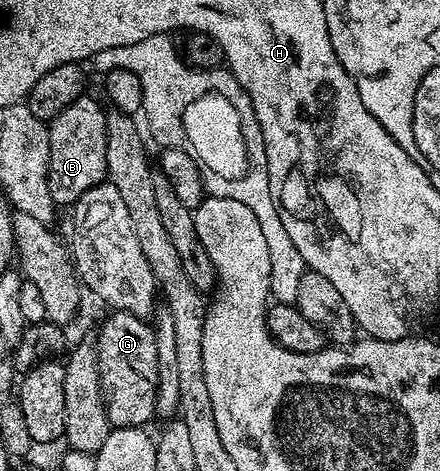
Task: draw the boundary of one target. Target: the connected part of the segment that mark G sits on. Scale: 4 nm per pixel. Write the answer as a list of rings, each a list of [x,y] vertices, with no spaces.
[[[116,310],[103,322],[97,337],[97,349],[99,352],[99,386],[103,389],[103,405],[107,408],[107,419],[111,421],[112,427],[146,427],[150,418],[156,417],[155,393],[157,392],[157,344],[155,343],[155,331],[144,319],[133,316],[127,310]]]

